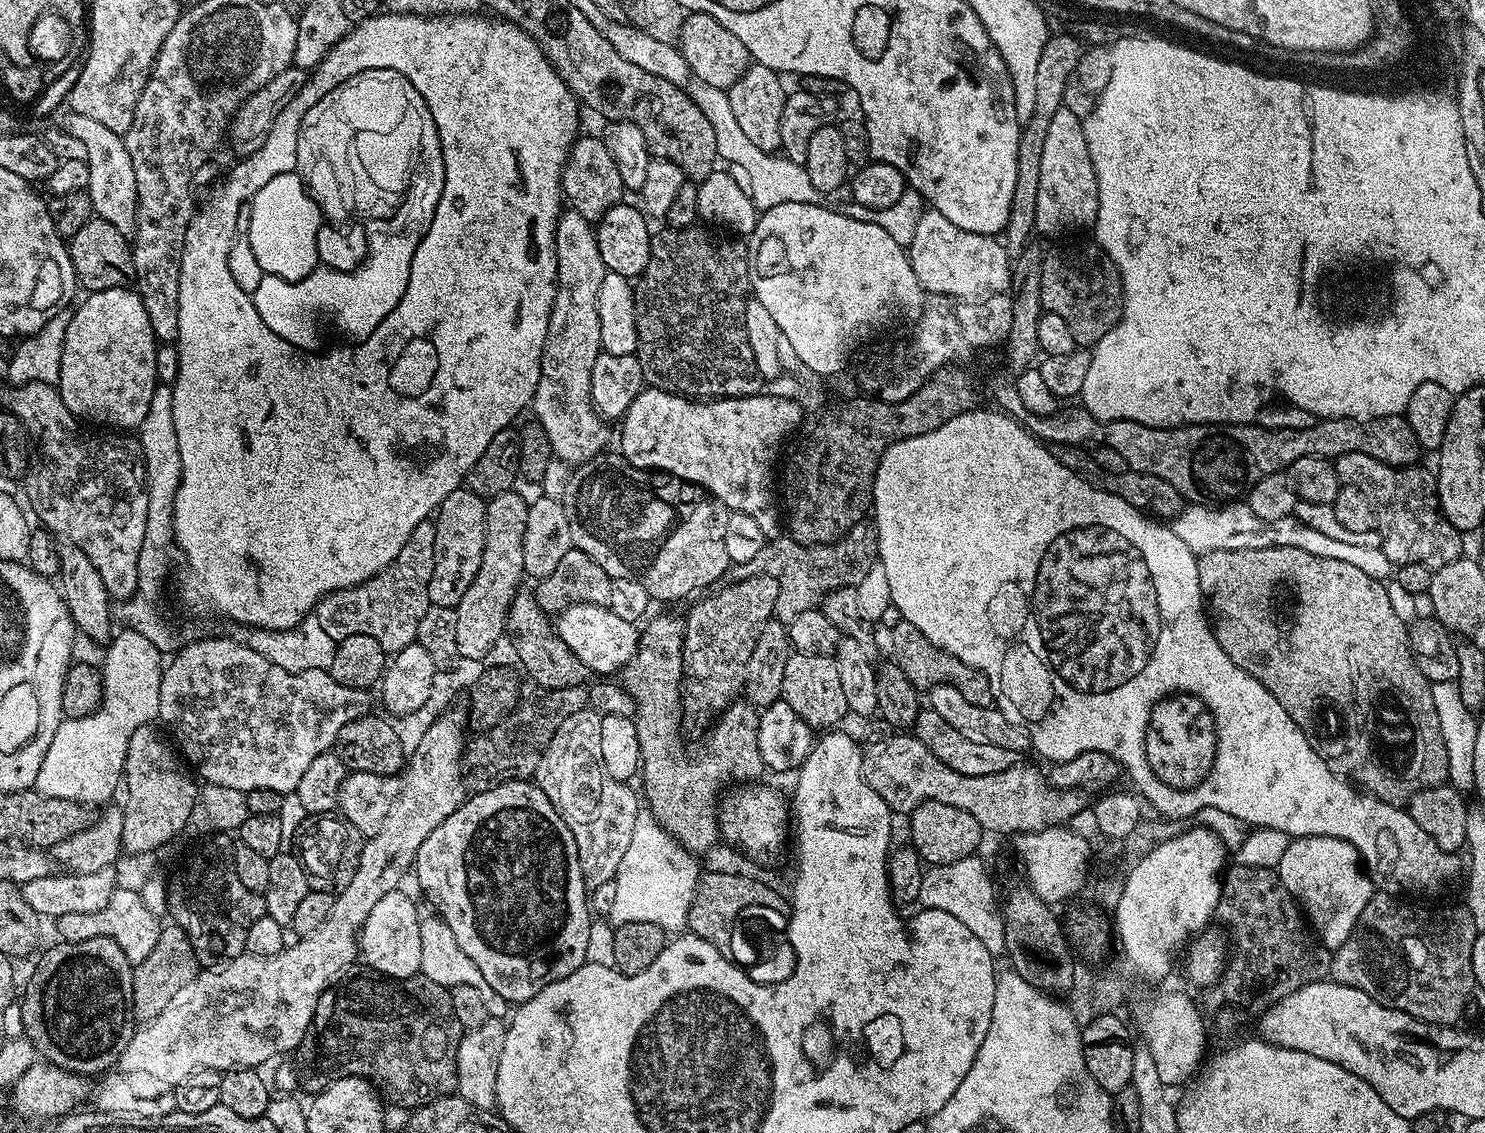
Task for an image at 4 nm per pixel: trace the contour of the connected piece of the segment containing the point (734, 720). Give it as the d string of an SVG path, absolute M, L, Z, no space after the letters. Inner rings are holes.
M653 615L647 621L648 629L640 632L640 646L637 648L632 661L622 670L622 686L634 698L636 703L636 733L638 734L638 750L640 751L640 767L638 769L639 779L644 779L644 796L642 792L642 800L646 805L647 811L651 812L652 817L671 834L677 842L686 849L687 852L693 854L701 854L700 852L708 852L715 846L716 840L721 839L720 834L720 818L718 815L718 805L722 799L722 793L732 786L743 786L749 782L756 782L761 779L760 775L765 775L766 769L762 762L762 754L758 754L758 722L760 721L760 712L756 705L748 703L747 699L737 699L728 709L720 713L718 719L711 725L712 732L712 748L687 748L684 745L685 733L682 731L682 685L684 683L684 620L676 616L656 616Z

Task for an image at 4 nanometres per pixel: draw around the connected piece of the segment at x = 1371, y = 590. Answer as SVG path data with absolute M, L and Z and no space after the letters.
M1289 546L1256 550L1214 550L1212 553L1201 555L1196 565L1198 582L1204 595L1210 623L1218 638L1218 646L1222 646L1226 654L1230 654L1230 662L1242 666L1246 674L1258 678L1258 682L1262 682L1262 686L1266 686L1266 690L1270 690L1270 694L1274 694L1274 698L1282 702L1282 710L1286 710L1286 714L1294 718L1294 722L1306 734L1310 746L1324 759L1326 766L1334 775L1355 782L1361 789L1367 790L1379 800L1397 806L1407 805L1412 793L1420 792L1424 788L1433 788L1447 781L1446 746L1442 730L1438 726L1438 714L1434 710L1432 685L1422 674L1422 670L1418 670L1416 660L1412 657L1412 647L1408 644L1409 625L1406 620L1404 624L1403 618L1396 613L1396 608L1392 605L1392 596L1384 589L1385 581L1375 580L1365 571L1358 570L1347 562L1318 557L1309 551Z

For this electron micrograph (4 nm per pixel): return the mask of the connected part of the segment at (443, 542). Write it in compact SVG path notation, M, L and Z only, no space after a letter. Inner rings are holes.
M466 486L456 488L441 502L434 516L436 525L436 533L434 534L434 574L430 574L429 605L437 604L438 606L456 609L458 602L462 602L462 594L466 594L470 582L474 582L474 574L478 574L478 566L482 566L482 550L486 542L487 509L485 497L474 494Z

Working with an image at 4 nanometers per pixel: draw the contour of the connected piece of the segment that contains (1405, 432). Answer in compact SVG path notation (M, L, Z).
M1403 415L1383 416L1377 420L1317 419L1313 428L1306 430L1274 430L1262 428L1255 423L1246 424L1186 424L1178 428L1151 428L1129 420L1109 420L1103 425L1103 443L1118 452L1125 459L1129 469L1145 472L1154 478L1170 482L1188 502L1229 502L1243 497L1252 485L1257 484L1266 474L1291 469L1298 458L1307 455L1335 458L1342 454L1357 452L1370 454L1391 468L1406 468L1417 463L1416 455L1422 452L1416 443L1416 436L1410 430Z

